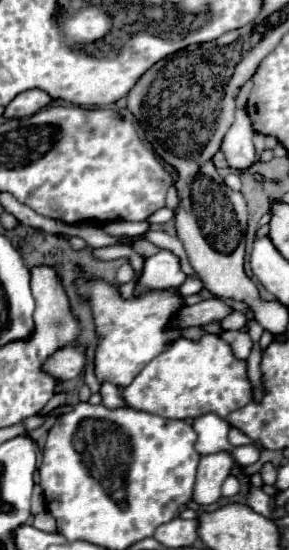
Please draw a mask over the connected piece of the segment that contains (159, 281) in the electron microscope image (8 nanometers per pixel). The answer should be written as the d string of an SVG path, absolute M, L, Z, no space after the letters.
M159 251L145 259L139 283L145 289L163 291L163 289L179 287L185 279L187 277L179 267L179 259L171 251Z

